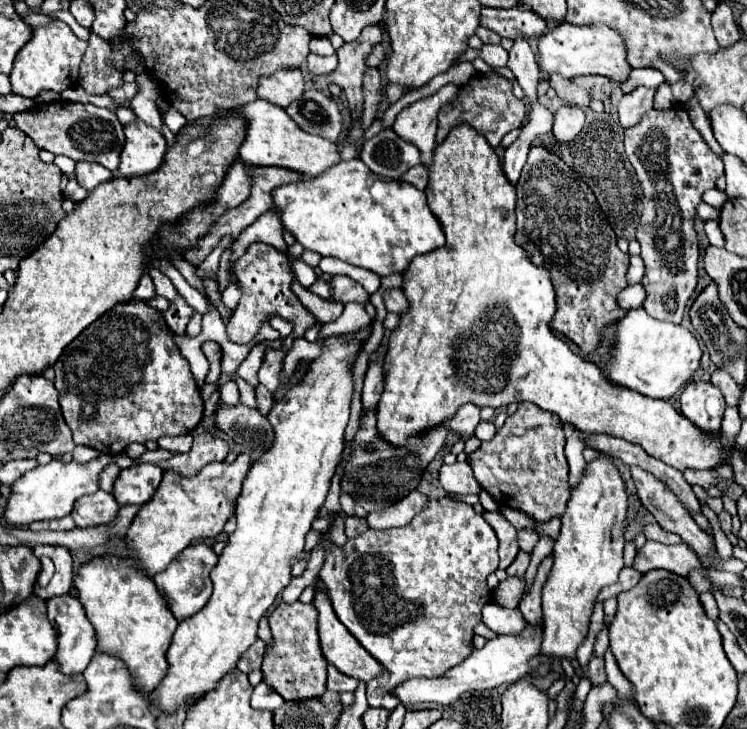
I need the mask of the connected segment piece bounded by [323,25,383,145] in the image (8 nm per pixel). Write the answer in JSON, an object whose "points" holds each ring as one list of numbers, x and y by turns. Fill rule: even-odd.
{"points":[[365,27,353,43,343,44,337,51,338,67,336,70,323,77,327,83,323,83,323,89,329,87,329,83,339,85,345,91,347,101,351,103,351,115,353,115,353,125,351,133,347,135,347,141,361,145,363,137,363,127,361,127,361,107,363,107,363,93,361,93,361,79,363,79,363,69,365,69,365,57,369,55,371,47,383,39,381,27]]}

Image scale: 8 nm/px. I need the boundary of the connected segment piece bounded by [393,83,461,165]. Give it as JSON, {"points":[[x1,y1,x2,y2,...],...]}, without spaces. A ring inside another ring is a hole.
{"points":[[449,83,447,89,439,89,435,95,425,97,421,101,415,101,413,105,405,107,395,123,393,129,397,135,407,139,409,143,415,143,419,147,423,159,423,165,431,163,433,149,435,149,435,133,437,133,437,115,443,105,449,105,455,101,455,97,461,93,459,85]]}

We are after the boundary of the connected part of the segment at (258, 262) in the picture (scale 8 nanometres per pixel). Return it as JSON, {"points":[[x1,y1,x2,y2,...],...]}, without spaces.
{"points":[[253,243,233,263,233,275,241,289,241,301,237,309,233,311,231,323,227,325,227,335,233,343,241,343,241,345,251,343,259,335,263,323,267,323,271,317,281,317,293,325,293,333,287,337,289,343,283,343,283,347,289,351,293,347,293,341,303,337,305,331,317,323,315,315,299,301,299,297,291,289,293,273,291,273,291,265,285,253,265,243]]}

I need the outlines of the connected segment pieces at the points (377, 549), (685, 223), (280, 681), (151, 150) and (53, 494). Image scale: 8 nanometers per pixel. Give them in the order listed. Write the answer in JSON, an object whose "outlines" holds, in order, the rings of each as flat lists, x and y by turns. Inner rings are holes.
{"outlines":[[[435,499,427,511,419,513,409,525,399,529,367,529,365,533,347,539,345,545,329,543,321,531,311,529,307,533,307,547,291,566,307,557,317,545,323,543,325,563,319,577,325,581,333,609,339,621,351,631,351,635,385,667,385,675,367,683,367,701,371,707,395,709,399,699,393,695,399,683,415,677,441,677,449,669,463,663,473,651,473,629,481,621,481,609,491,601,487,587,487,575,497,571,499,539,481,513,475,513,473,505,455,499],[445,521,449,527,445,529]],[[681,105,665,111,653,109,641,119,639,127,627,129,625,153,643,187,643,213,637,227,637,241,641,243,641,257,645,261,645,275,641,283,647,291,647,299,643,303,643,309,659,321,681,323,685,305,695,291,699,271,699,239,693,229,697,205,703,201,703,193,707,189,713,189,715,181,723,175,723,161,709,149,701,133,693,127,689,113]],[[295,601,291,605,281,603,269,615,269,625,273,633,273,647,267,647,263,659,263,679,277,689,283,699,311,699,325,691,327,681,327,661,321,651,317,635,317,609,313,603]],[[143,121,125,125,125,147,117,169,119,177,143,177,157,171,165,163,167,141]],[[99,455,99,459,93,459,89,463,61,463,59,459,53,459,47,465,37,465,35,469,27,471,21,479,17,479,11,487,11,497,5,507,3,519,13,527,27,527,33,521,47,521,47,519,61,519,71,513,73,503,87,493,95,493,97,477,101,469,111,463,109,455]]]}

